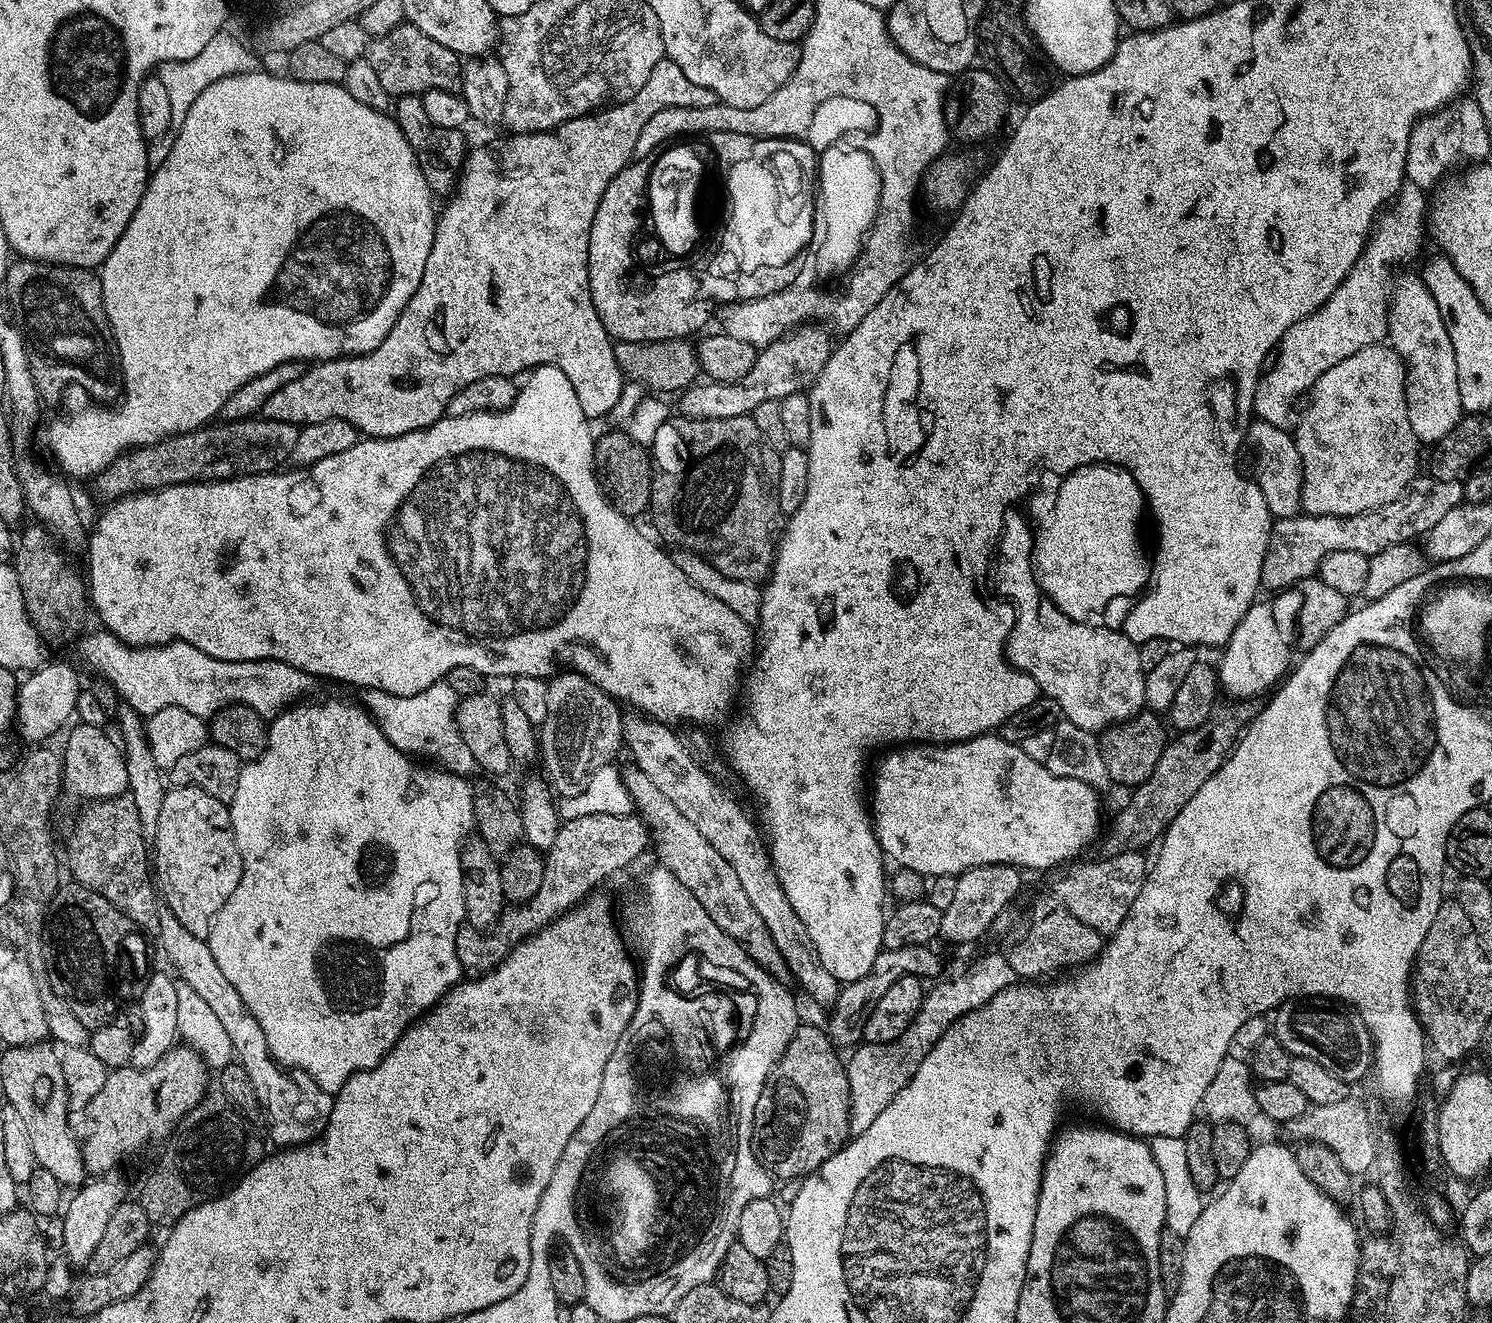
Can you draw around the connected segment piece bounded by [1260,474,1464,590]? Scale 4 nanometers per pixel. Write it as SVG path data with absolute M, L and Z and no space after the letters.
M1431 474L1417 475L1415 480L1408 483L1408 489L1394 502L1386 502L1386 506L1378 506L1374 510L1366 510L1362 514L1350 514L1349 516L1309 516L1297 514L1285 520L1276 520L1272 526L1272 537L1266 550L1266 558L1262 562L1262 574L1260 575L1261 585L1268 590L1288 590L1299 585L1301 580L1315 577L1320 571L1320 563L1330 554L1338 550L1354 550L1354 554L1362 554L1370 557L1386 550L1390 546L1416 542L1416 539L1427 537L1438 522L1442 522L1443 516L1454 506L1458 506L1464 500L1464 485L1459 480L1446 482L1436 480Z

